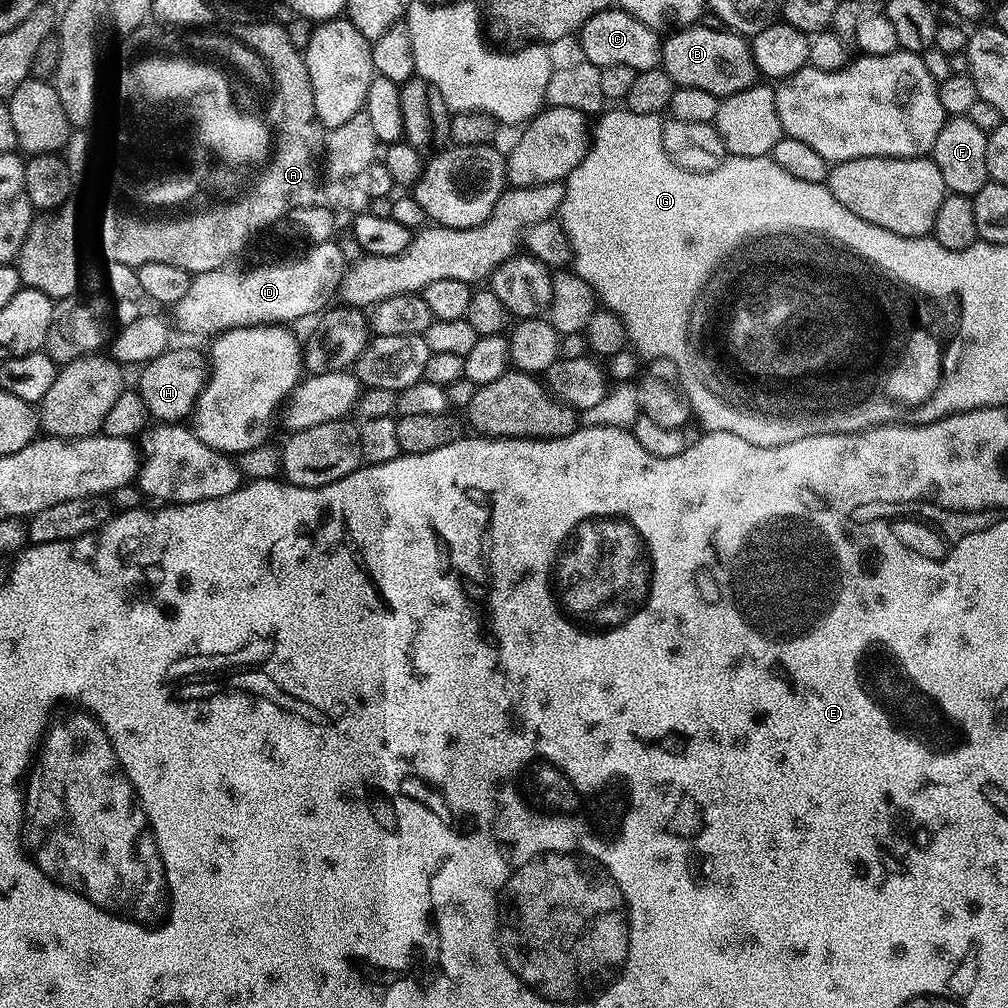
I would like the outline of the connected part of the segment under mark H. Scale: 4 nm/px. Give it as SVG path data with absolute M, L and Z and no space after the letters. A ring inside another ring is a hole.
M169 347L158 358L148 361L139 369L138 391L149 417L165 424L179 424L187 421L195 413L196 399L202 394L210 377L210 360L196 348Z

